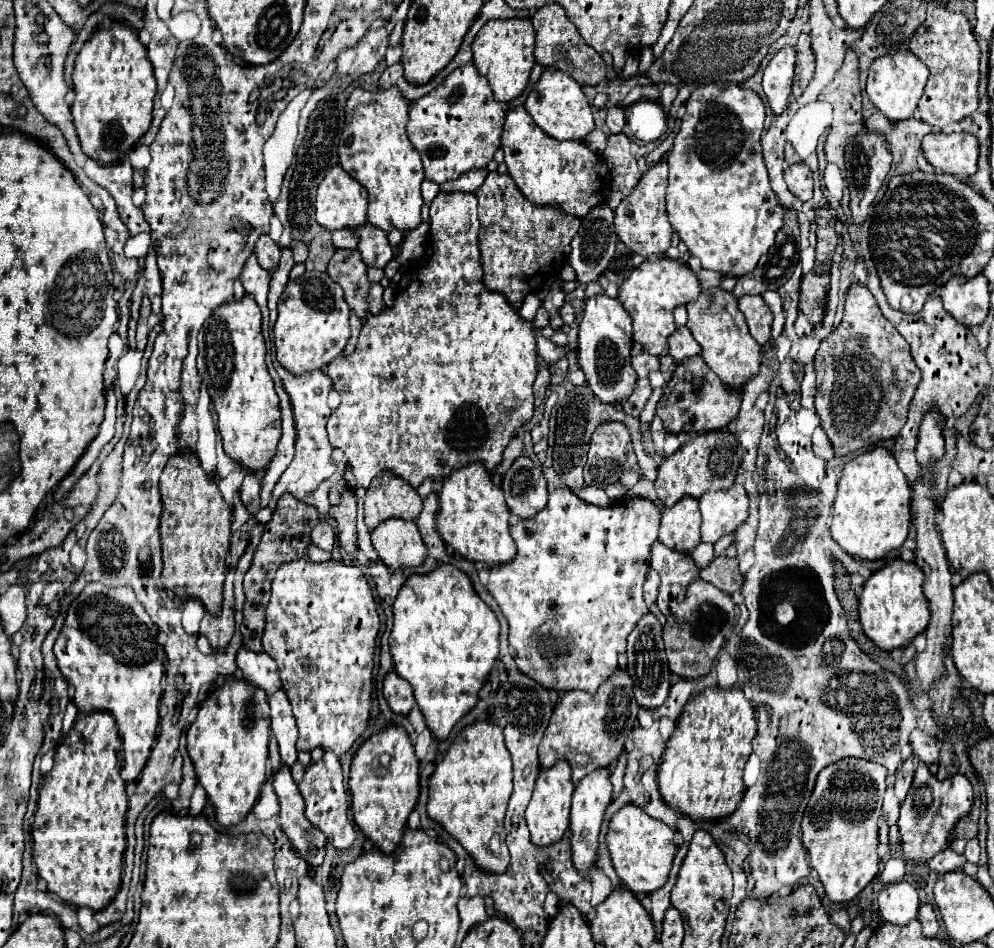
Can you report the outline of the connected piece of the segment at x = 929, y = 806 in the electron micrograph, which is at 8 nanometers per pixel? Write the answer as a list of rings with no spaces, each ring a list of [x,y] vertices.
[[[920,762],[914,772],[912,788],[900,806],[898,826],[900,826],[900,842],[902,842],[904,856],[918,864],[928,862],[936,852],[948,846],[946,840],[950,828],[954,828],[954,824],[962,816],[966,816],[970,808],[972,808],[972,784],[966,776],[956,774],[948,782],[938,782],[936,776],[930,774],[928,766]]]

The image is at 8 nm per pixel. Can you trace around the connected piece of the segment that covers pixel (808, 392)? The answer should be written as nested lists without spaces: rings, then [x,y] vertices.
[[[806,365],[800,385],[801,405],[803,408],[814,408],[816,394],[816,375],[812,366]]]

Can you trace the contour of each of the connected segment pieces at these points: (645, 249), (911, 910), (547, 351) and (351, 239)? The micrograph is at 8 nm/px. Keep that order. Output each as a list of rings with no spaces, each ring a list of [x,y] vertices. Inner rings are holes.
[[[662,160],[654,164],[638,182],[638,186],[628,194],[616,210],[616,234],[618,238],[636,254],[650,258],[658,252],[670,248],[670,238],[674,234],[672,224],[666,216],[666,188],[668,188],[668,164]]]
[[[894,882],[894,884],[888,884],[878,894],[878,906],[880,906],[882,920],[896,926],[906,926],[910,920],[918,916],[920,900],[912,884]]]
[[[536,330],[536,348],[538,348],[538,356],[540,356],[544,362],[556,362],[556,360],[560,360],[560,358],[566,356],[566,348],[556,346],[556,344],[550,342],[548,338],[544,338],[538,330]]]
[[[342,230],[342,232],[332,232],[332,240],[336,248],[348,248],[354,250],[358,246],[358,236],[360,230]]]

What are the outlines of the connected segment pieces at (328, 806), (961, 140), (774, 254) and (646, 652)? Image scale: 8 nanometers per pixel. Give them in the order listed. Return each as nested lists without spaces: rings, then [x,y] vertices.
[[[326,752],[318,764],[308,766],[304,780],[300,784],[300,792],[306,802],[306,818],[326,834],[326,838],[334,844],[334,848],[338,848],[338,850],[350,848],[354,844],[356,832],[348,820],[348,794],[344,788],[342,766],[338,762],[338,756]]]
[[[932,132],[924,136],[922,150],[926,160],[946,174],[968,178],[976,172],[978,164],[978,138],[970,132],[944,134]]]
[[[784,212],[784,228],[776,236],[776,244],[758,262],[758,268],[750,276],[738,278],[734,294],[764,294],[766,290],[780,290],[792,276],[800,262],[800,228],[796,212]]]
[[[648,612],[648,616],[644,616],[636,624],[636,628],[630,632],[626,658],[628,658],[626,672],[630,674],[634,682],[634,696],[636,696],[638,706],[648,708],[648,710],[660,708],[664,700],[668,698],[672,682],[670,682],[670,668],[668,668],[668,658],[664,652],[664,642],[662,642],[662,624],[658,622],[656,614]]]

